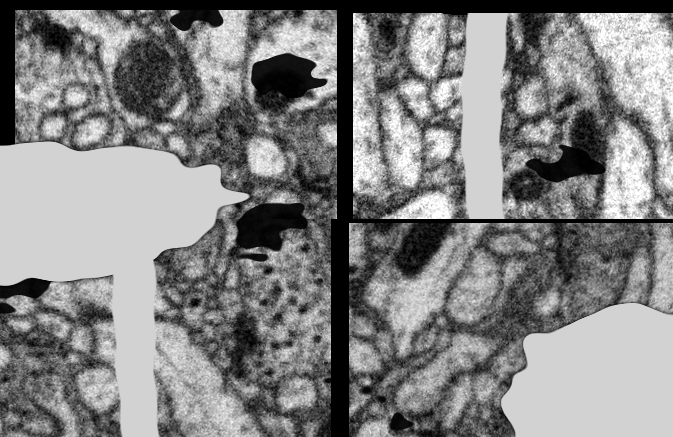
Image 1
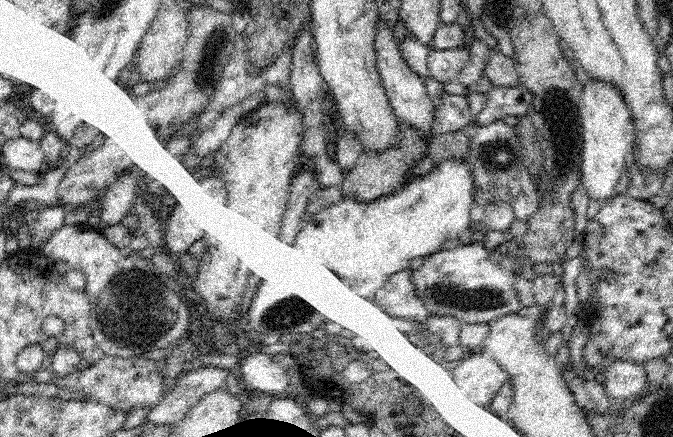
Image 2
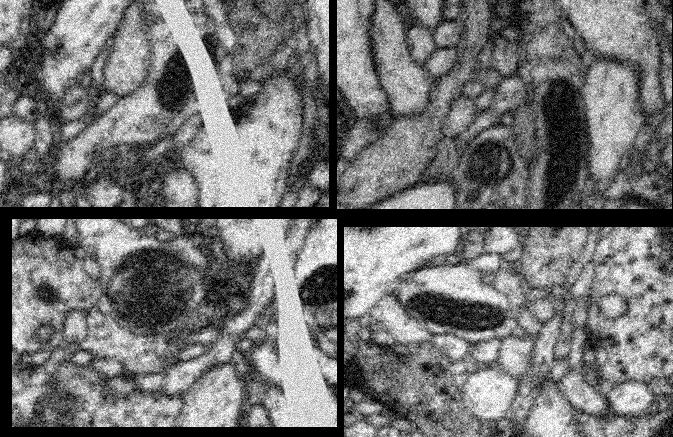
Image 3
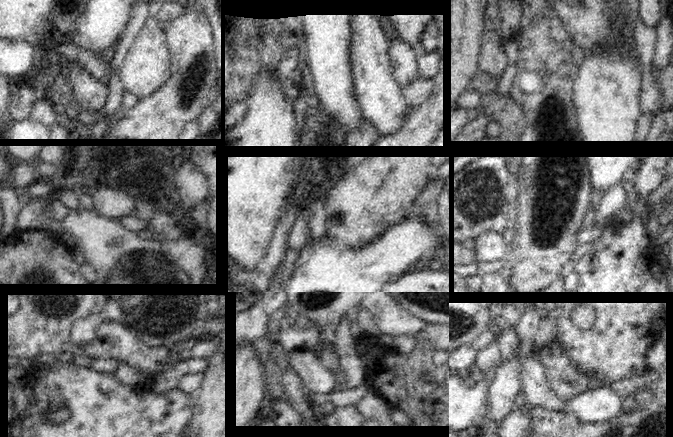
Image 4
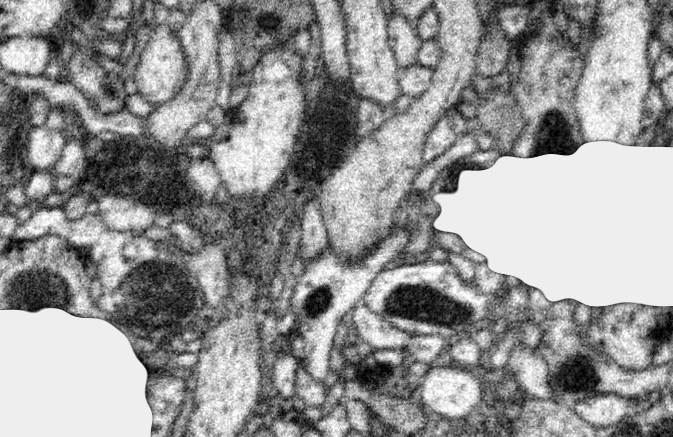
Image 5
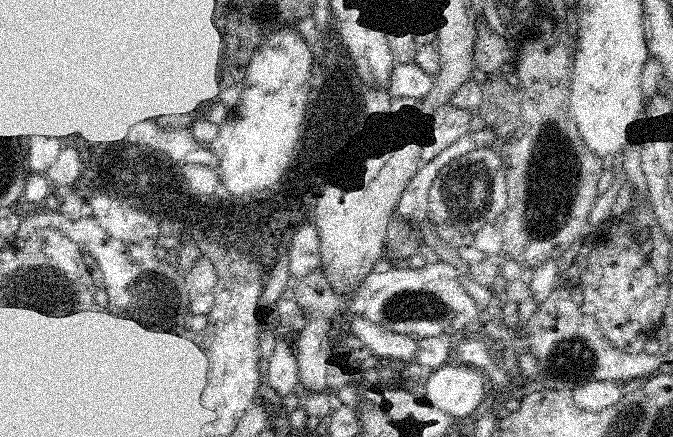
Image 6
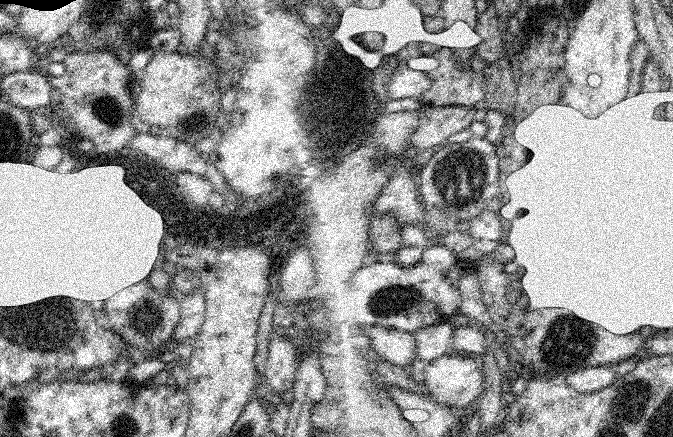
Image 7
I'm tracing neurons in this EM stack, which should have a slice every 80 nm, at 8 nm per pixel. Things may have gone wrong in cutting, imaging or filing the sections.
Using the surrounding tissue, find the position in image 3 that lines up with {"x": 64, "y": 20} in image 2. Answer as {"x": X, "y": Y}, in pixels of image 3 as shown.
{"x": 23, "y": 35}

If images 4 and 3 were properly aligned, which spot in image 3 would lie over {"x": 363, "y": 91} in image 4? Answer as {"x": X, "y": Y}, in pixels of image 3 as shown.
{"x": 377, "y": 64}

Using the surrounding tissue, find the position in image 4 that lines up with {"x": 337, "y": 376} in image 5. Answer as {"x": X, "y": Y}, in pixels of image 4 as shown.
{"x": 350, "y": 369}

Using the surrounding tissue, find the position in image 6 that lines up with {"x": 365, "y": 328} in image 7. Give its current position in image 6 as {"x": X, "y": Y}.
{"x": 372, "y": 335}

